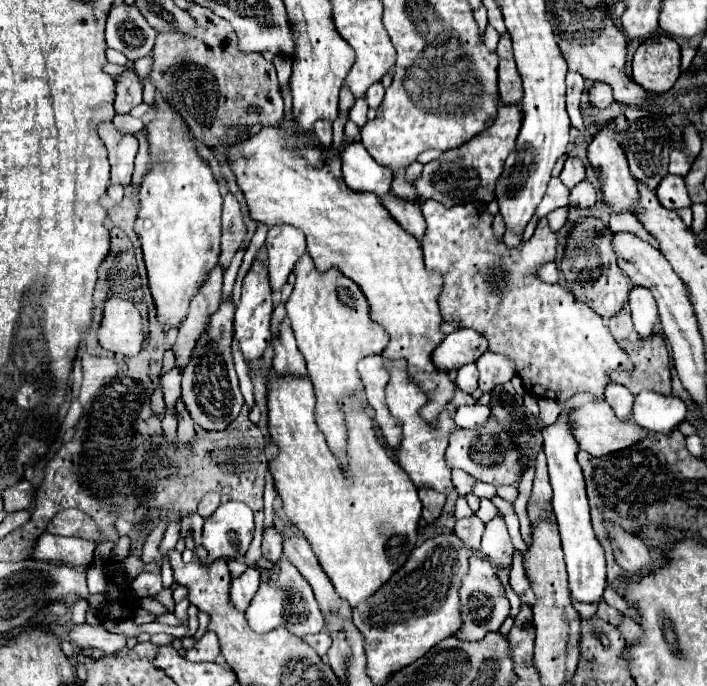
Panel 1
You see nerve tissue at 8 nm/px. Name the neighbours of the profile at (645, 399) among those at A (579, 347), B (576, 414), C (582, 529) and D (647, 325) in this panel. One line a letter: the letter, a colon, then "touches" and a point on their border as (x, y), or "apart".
A: apart
B: touches (638, 424)
C: apart
D: apart

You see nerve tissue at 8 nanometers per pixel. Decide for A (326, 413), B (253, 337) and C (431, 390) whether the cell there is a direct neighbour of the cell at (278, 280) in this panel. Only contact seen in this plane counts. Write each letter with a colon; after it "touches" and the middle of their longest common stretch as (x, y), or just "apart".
A: touches (298, 260)
B: touches (268, 280)
C: touches (294, 227)

